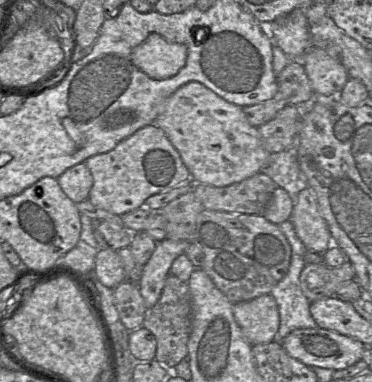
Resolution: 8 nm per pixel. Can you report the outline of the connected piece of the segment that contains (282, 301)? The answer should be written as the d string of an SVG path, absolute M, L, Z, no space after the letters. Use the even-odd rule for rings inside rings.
M290 220L277 225L286 237L292 250L289 270L271 291L279 309L280 326L277 340L281 341L290 332L299 328L318 328L310 313L310 301L300 287L300 274L305 267L304 255L306 247L298 238Z

